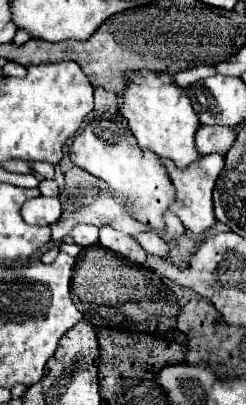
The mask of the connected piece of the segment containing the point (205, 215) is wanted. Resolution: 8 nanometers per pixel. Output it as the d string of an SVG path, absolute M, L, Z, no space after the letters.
M209 154L209 156L203 156L199 162L191 164L187 170L179 170L173 162L169 160L163 160L167 172L169 172L169 178L171 182L175 184L175 190L177 190L177 200L173 204L173 212L181 218L183 226L187 230L191 230L195 236L203 236L207 230L211 230L215 224L217 224L217 218L215 218L215 212L213 212L213 186L215 186L215 180L219 176L219 172L223 170L225 166L225 154Z

